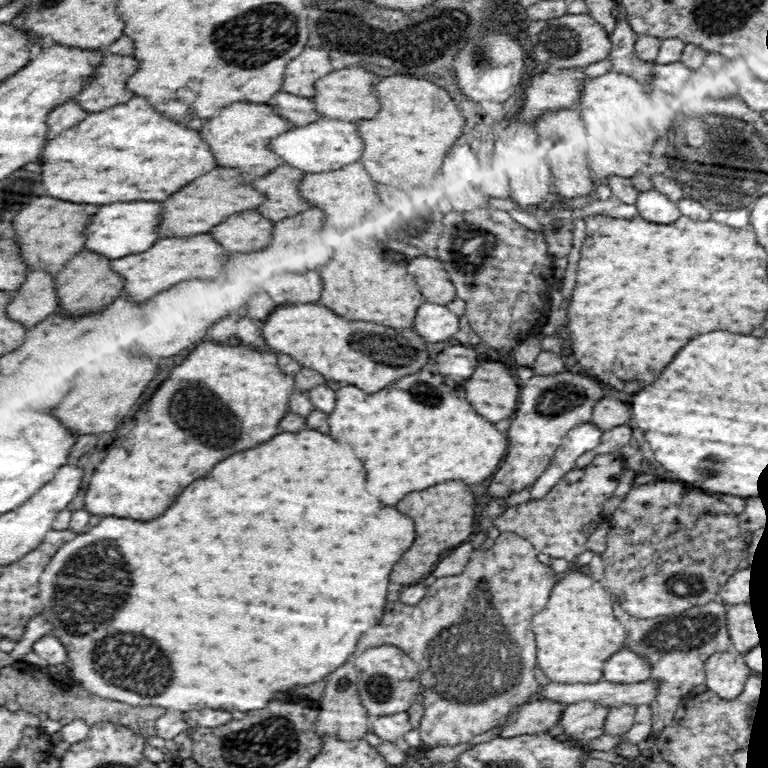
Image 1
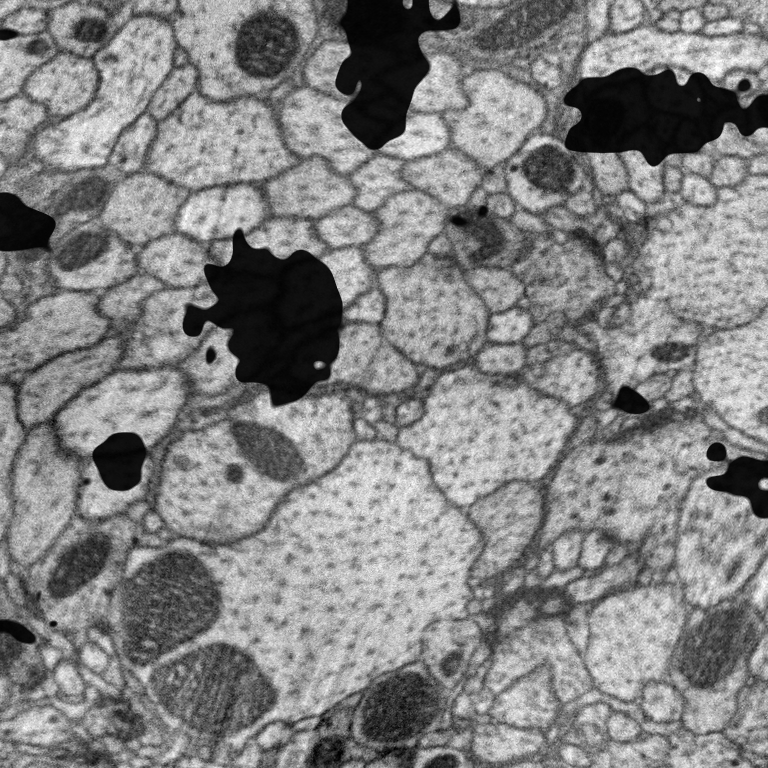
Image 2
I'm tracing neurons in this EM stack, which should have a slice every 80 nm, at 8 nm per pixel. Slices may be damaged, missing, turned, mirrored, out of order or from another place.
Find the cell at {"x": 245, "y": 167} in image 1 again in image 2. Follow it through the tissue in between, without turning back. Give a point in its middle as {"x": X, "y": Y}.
{"x": 316, "y": 124}

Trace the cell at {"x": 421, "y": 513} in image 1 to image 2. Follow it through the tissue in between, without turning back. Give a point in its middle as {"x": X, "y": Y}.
{"x": 514, "y": 512}

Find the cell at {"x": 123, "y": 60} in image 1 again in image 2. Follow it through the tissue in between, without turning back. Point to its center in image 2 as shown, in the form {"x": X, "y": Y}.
{"x": 183, "y": 81}

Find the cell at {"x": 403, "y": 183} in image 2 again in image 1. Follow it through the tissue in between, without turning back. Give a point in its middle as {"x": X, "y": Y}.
{"x": 282, "y": 186}

